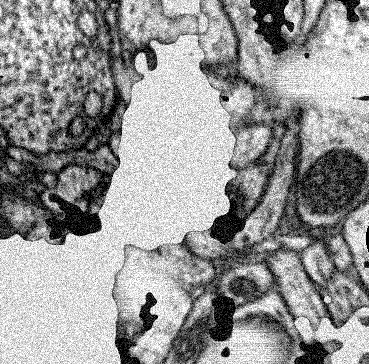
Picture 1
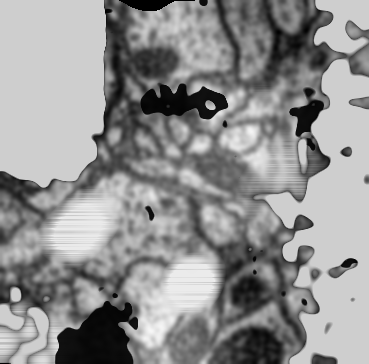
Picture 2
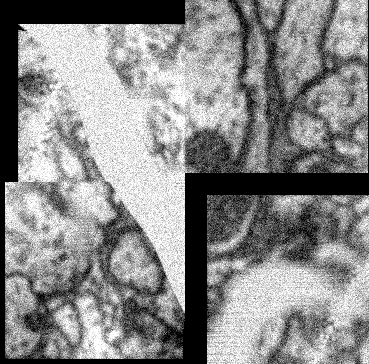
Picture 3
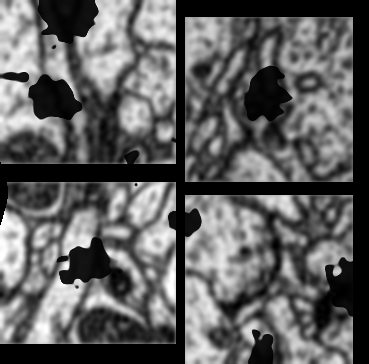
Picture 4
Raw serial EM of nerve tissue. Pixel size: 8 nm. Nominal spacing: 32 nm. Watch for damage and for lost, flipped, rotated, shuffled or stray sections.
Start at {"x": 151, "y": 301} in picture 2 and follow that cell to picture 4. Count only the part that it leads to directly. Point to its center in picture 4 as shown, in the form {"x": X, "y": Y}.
{"x": 197, "y": 332}

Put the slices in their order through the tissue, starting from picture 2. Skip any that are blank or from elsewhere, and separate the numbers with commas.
2, 1, 3, 4

